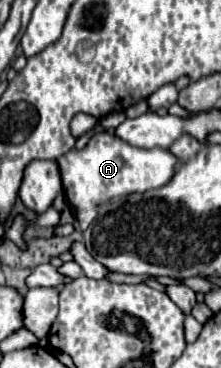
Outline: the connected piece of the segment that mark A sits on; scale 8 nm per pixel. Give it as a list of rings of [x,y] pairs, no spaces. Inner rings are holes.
[[[95,133],[83,149],[71,149],[67,155],[57,159],[63,191],[67,201],[75,209],[77,221],[85,231],[91,221],[97,217],[97,207],[107,203],[113,197],[127,195],[127,193],[143,193],[149,189],[157,189],[165,185],[173,173],[177,159],[165,149],[141,149],[125,143],[117,135],[111,133]]]

